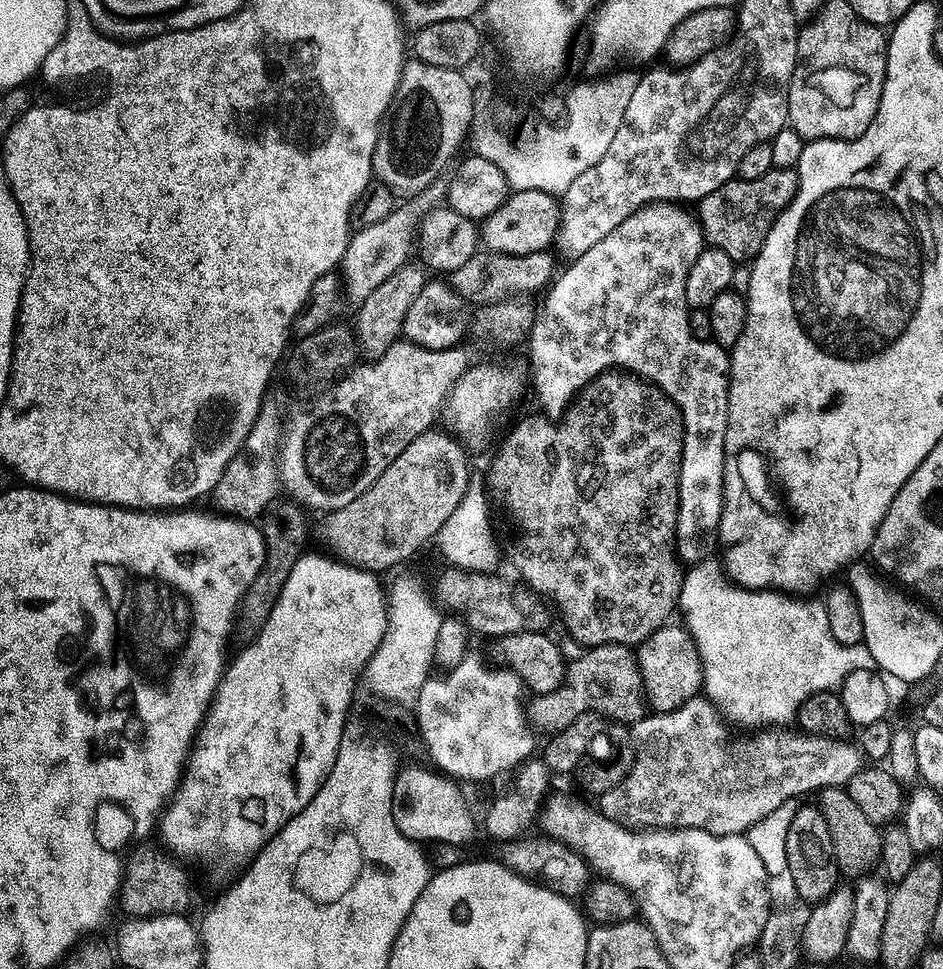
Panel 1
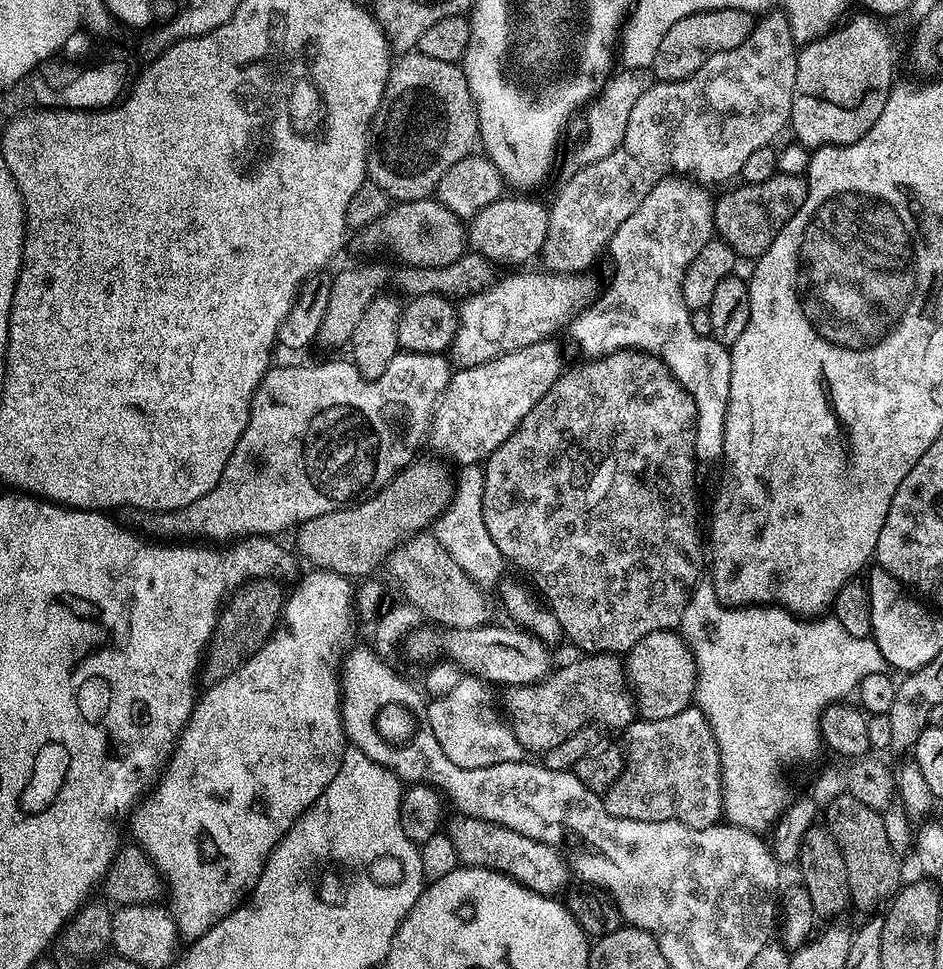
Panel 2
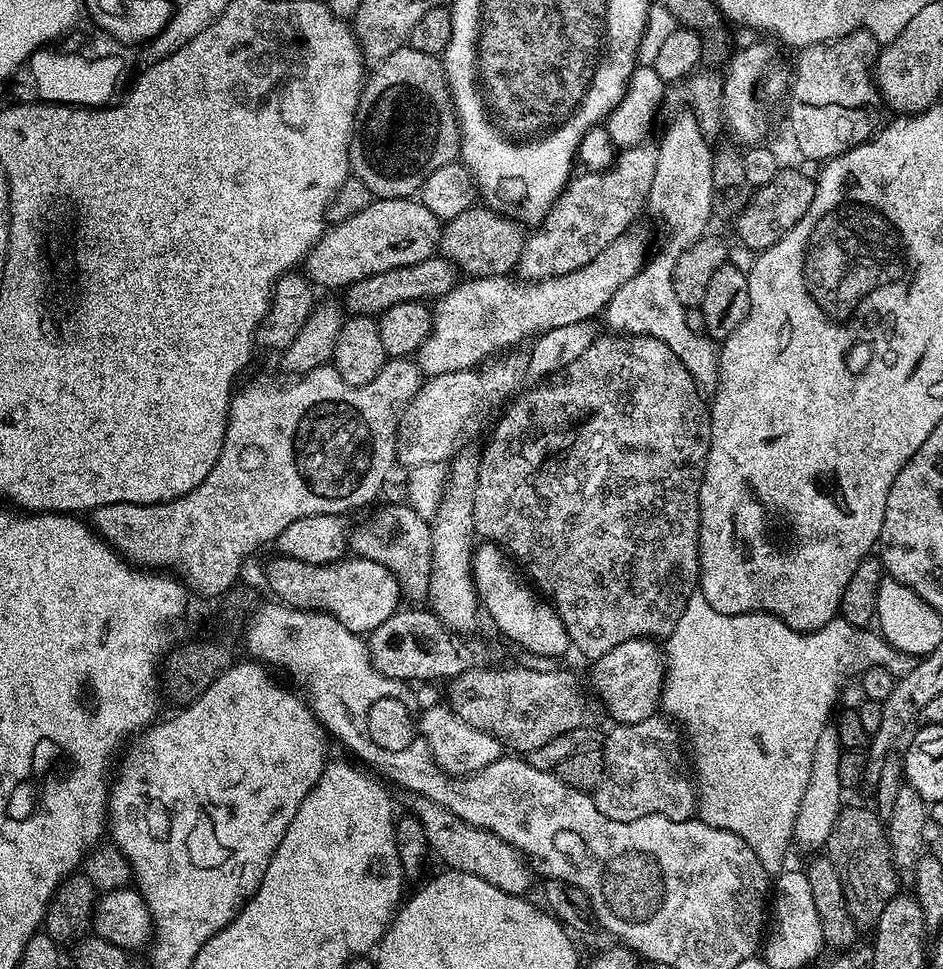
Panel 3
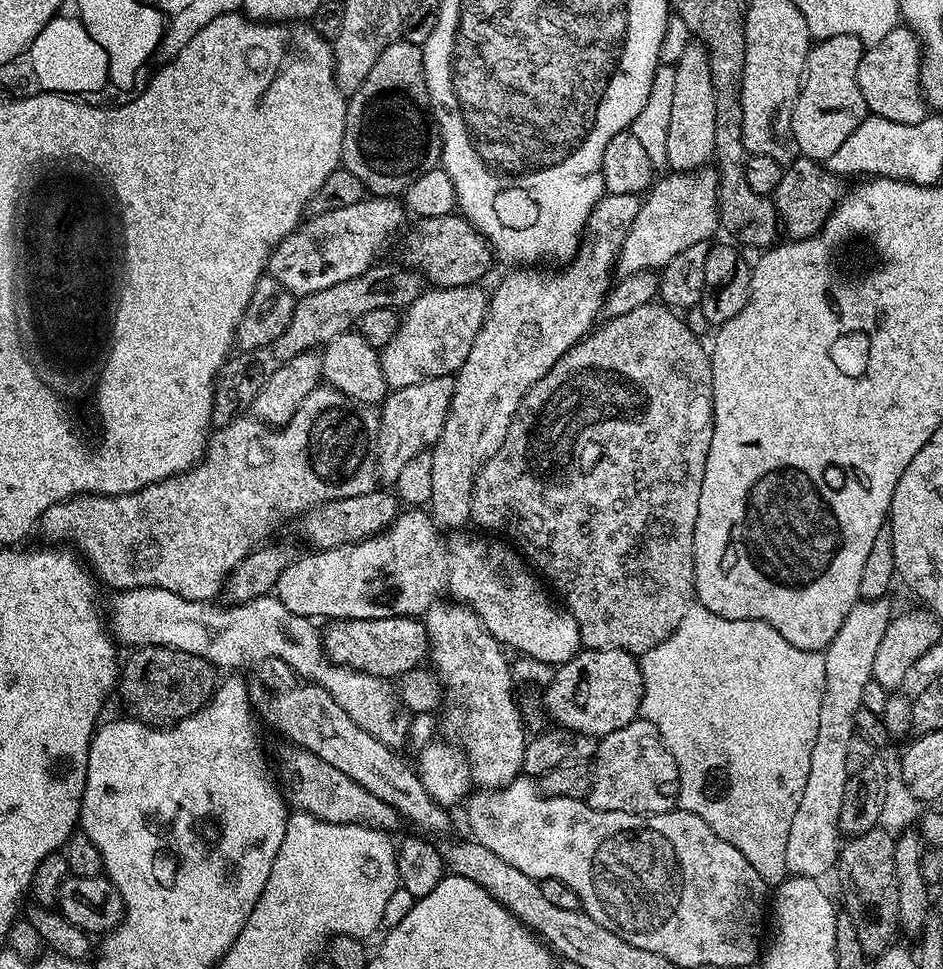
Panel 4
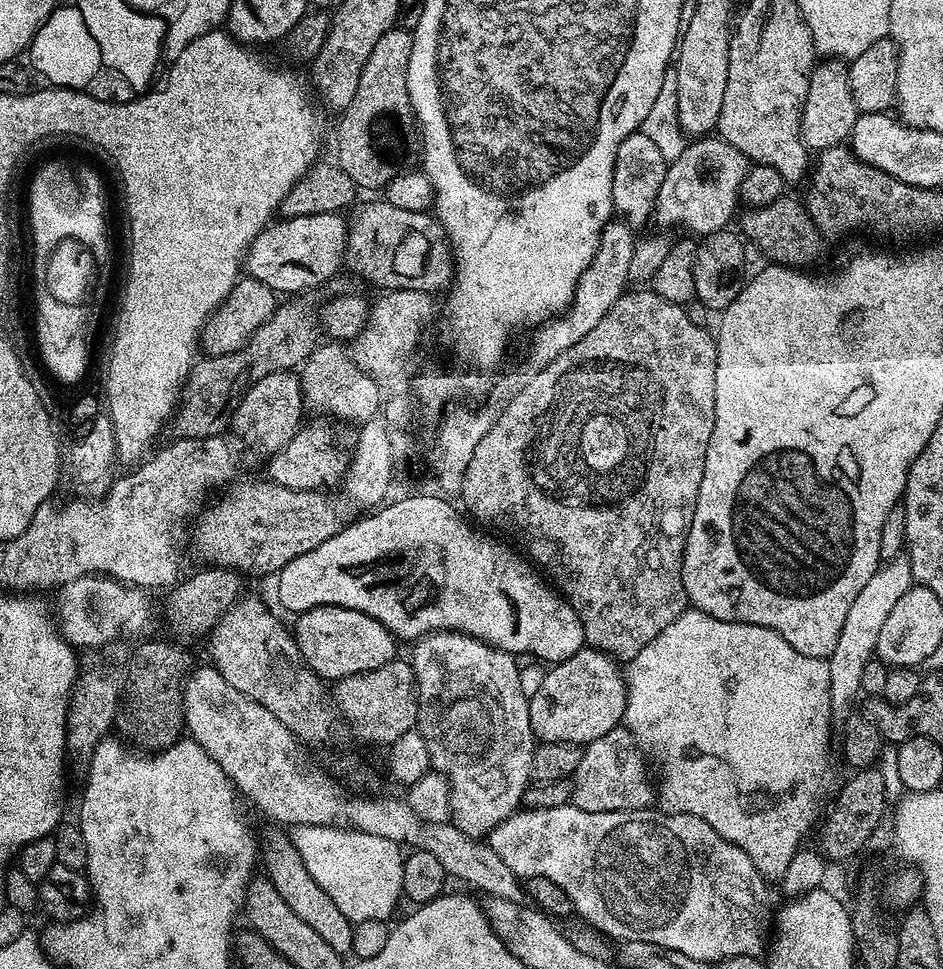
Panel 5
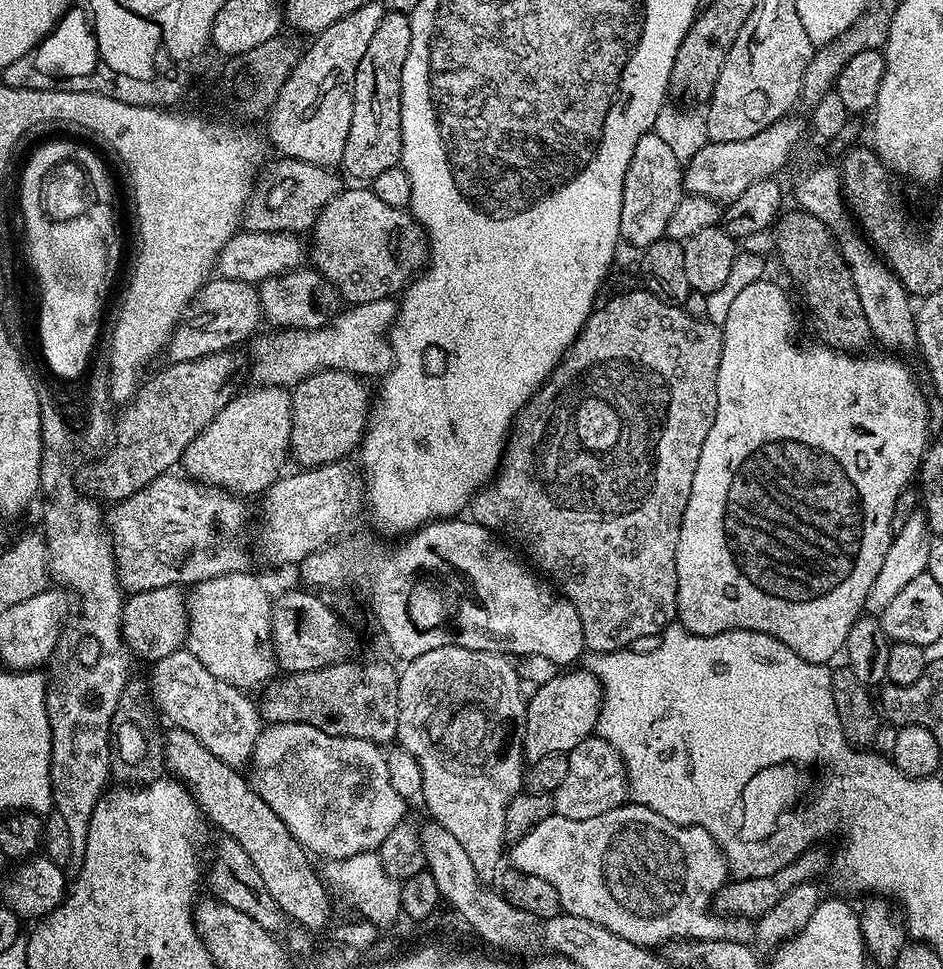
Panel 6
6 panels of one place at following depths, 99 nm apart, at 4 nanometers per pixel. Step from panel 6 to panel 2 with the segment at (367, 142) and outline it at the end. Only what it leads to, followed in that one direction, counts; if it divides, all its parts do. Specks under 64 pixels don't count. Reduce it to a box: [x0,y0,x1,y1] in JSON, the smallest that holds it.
[366,50,478,201]

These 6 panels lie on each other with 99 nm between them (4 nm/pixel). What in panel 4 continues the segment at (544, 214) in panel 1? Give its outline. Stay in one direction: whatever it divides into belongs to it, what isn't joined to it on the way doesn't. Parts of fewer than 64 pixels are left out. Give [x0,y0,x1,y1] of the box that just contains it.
[408,214,494,288]

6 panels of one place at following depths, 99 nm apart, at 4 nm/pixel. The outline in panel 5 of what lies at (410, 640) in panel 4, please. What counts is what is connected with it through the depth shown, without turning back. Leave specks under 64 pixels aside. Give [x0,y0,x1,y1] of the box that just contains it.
[294,604,397,682]

